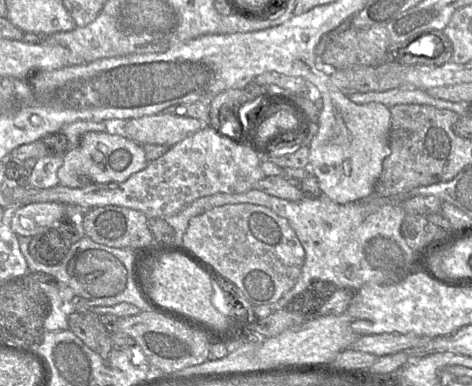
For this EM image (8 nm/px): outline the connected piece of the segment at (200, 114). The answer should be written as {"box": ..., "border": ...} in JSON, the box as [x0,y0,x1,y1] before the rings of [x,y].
{"box":[125,102,209,147],"border":[[[208,102],[168,107],[163,113],[126,121],[125,137],[141,144],[171,147],[209,124]]]}

